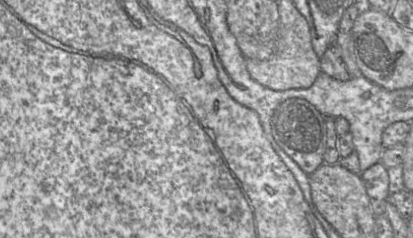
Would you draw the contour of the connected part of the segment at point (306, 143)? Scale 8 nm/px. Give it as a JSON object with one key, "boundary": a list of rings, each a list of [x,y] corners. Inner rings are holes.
{"boundary":[[[291,98],[283,101],[272,118],[272,132],[281,148],[307,175],[324,164],[326,116],[305,99]]]}

